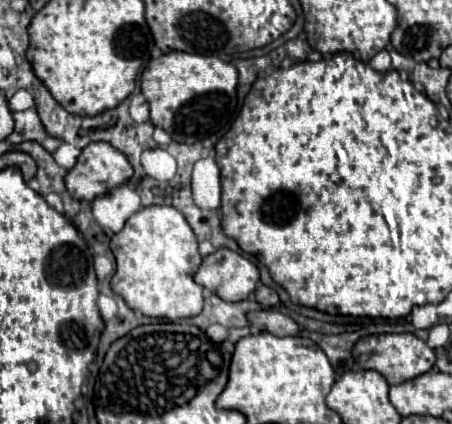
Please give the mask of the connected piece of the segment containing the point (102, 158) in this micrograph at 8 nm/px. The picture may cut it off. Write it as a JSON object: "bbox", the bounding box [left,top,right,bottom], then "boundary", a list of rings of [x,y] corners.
{"bbox":[65,141,133,203],"boundary":[[[95,141],[95,143],[89,143],[89,145],[81,151],[81,155],[79,155],[79,159],[77,159],[77,165],[67,173],[65,183],[67,183],[69,193],[71,193],[75,199],[79,199],[79,201],[89,201],[89,203],[91,203],[95,197],[99,197],[99,195],[103,195],[103,193],[109,193],[109,191],[111,191],[113,187],[117,187],[117,185],[127,183],[131,177],[133,177],[133,167],[131,167],[131,163],[127,161],[127,157],[125,157],[119,149],[111,147],[111,143]]]}

